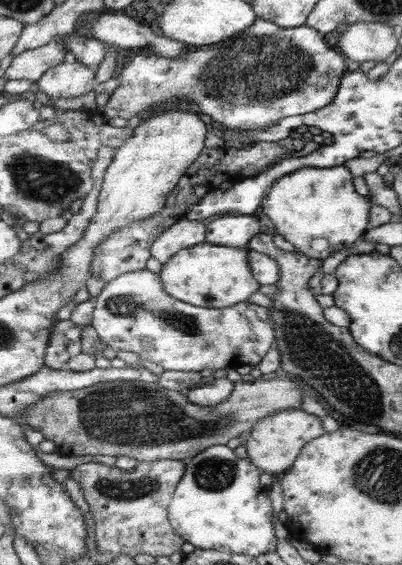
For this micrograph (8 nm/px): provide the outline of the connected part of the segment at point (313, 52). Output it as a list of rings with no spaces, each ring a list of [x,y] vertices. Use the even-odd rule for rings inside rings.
[[[258,17],[240,36],[209,47],[190,47],[179,57],[160,56],[155,49],[148,50],[148,47],[139,49],[132,62],[120,68],[121,85],[99,109],[106,119],[126,118],[130,121],[132,116],[154,110],[158,104],[188,102],[228,129],[264,130],[276,126],[282,118],[316,112],[332,104],[343,76],[352,66],[347,56],[336,48],[333,39],[316,28],[310,28],[307,24],[283,28],[271,20]]]

